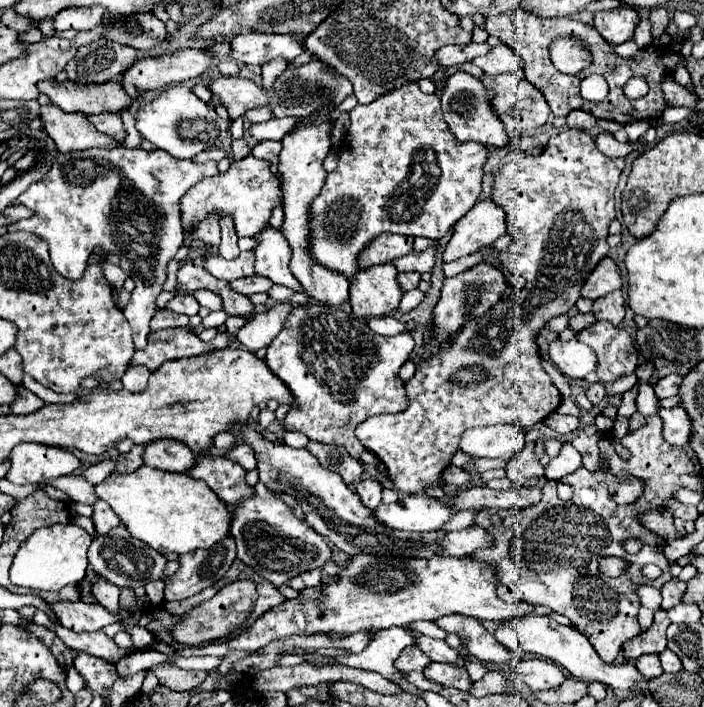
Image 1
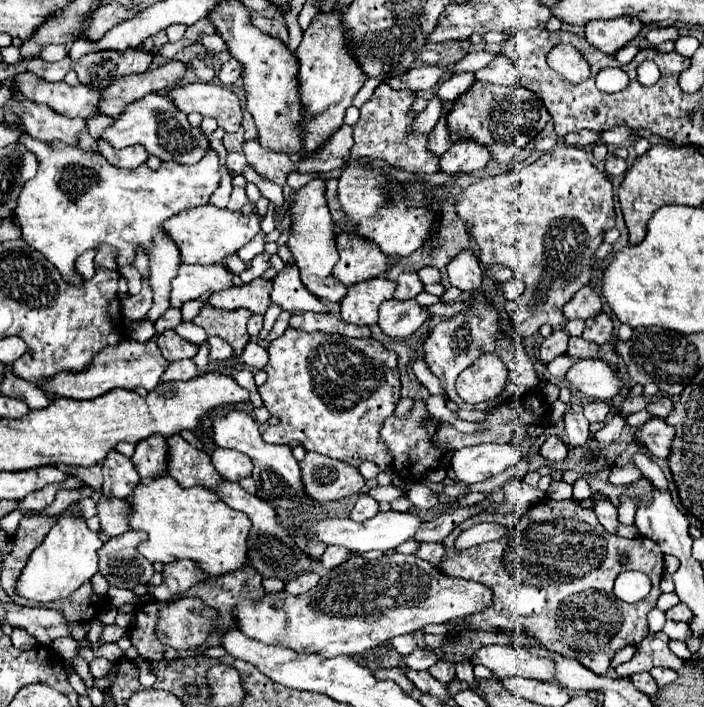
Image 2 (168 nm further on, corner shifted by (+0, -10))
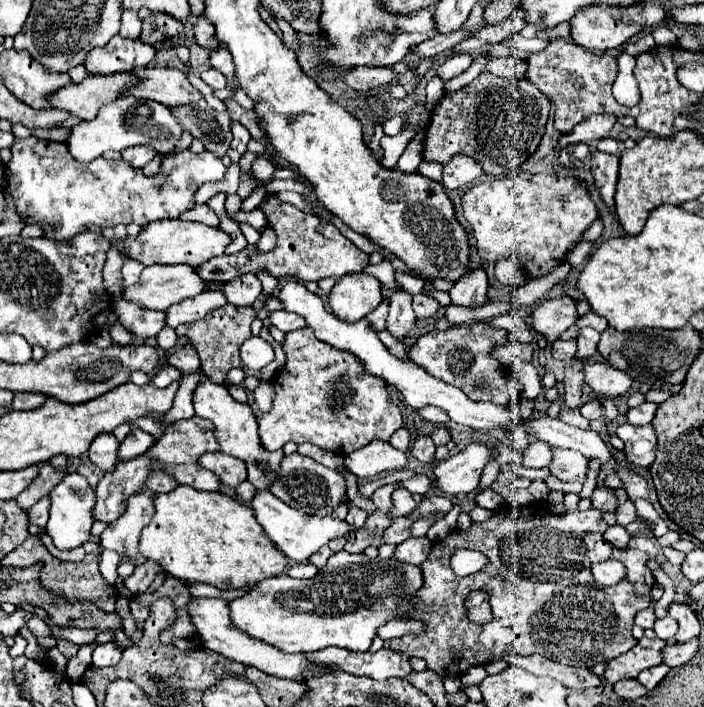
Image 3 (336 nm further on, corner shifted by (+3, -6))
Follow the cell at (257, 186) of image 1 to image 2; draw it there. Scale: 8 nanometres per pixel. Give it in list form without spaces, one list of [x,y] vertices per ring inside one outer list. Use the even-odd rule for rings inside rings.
[[[202,204],[194,208],[186,208],[180,214],[166,220],[164,230],[172,240],[178,244],[182,262],[186,264],[218,264],[222,258],[234,254],[244,244],[248,244],[258,232],[260,232],[262,216],[258,212],[254,214],[240,214],[232,212],[228,208],[218,208],[214,204]]]

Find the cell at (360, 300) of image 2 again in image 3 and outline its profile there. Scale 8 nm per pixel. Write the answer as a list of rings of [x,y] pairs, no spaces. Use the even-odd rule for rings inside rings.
[[[365,272],[341,276],[329,292],[329,306],[333,314],[345,322],[357,322],[365,318],[381,302],[381,286]]]

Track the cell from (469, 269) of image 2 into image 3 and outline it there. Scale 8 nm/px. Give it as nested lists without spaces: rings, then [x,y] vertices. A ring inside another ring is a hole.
[[[471,270],[469,276],[463,276],[453,288],[449,290],[451,304],[465,306],[465,308],[479,308],[489,302],[487,296],[487,276],[483,270]]]

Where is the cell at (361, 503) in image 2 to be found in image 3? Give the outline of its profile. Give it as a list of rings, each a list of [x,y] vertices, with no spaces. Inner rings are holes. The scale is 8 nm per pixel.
[[[349,506],[349,514],[347,514],[347,524],[353,528],[353,530],[359,530],[363,524],[365,524],[365,520],[367,520],[367,512],[363,512],[361,508],[357,508],[357,506]]]

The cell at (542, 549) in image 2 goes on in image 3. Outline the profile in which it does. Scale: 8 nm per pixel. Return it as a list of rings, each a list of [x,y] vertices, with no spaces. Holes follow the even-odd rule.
[[[531,504],[525,508],[501,508],[489,520],[471,524],[469,530],[453,530],[447,538],[433,542],[427,560],[421,564],[423,586],[415,594],[417,608],[413,608],[405,620],[421,620],[425,634],[409,634],[403,638],[393,638],[385,642],[385,648],[401,650],[407,656],[419,656],[427,662],[427,668],[437,672],[441,678],[465,674],[471,666],[485,666],[491,660],[511,656],[511,654],[541,654],[555,662],[567,666],[593,668],[597,662],[609,662],[625,652],[629,652],[637,640],[631,636],[633,618],[639,610],[651,606],[653,578],[651,570],[645,566],[649,558],[655,558],[659,548],[645,536],[635,536],[629,548],[617,550],[603,540],[601,534],[601,514],[591,508],[587,512],[573,512],[561,520],[555,516],[543,516],[543,506]],[[469,548],[479,550],[487,556],[487,566],[467,578],[459,578],[451,572],[449,556],[455,550]],[[603,560],[619,560],[627,568],[627,578],[617,586],[597,588],[591,576],[589,564]],[[471,590],[485,590],[493,608],[493,620],[489,624],[473,624],[467,618],[463,598]]]

